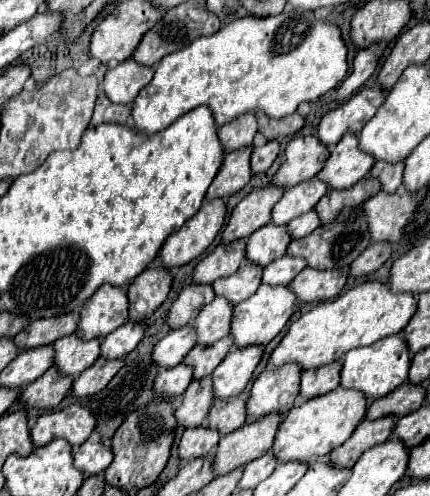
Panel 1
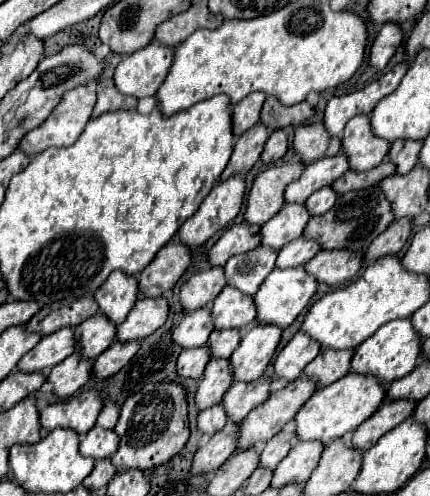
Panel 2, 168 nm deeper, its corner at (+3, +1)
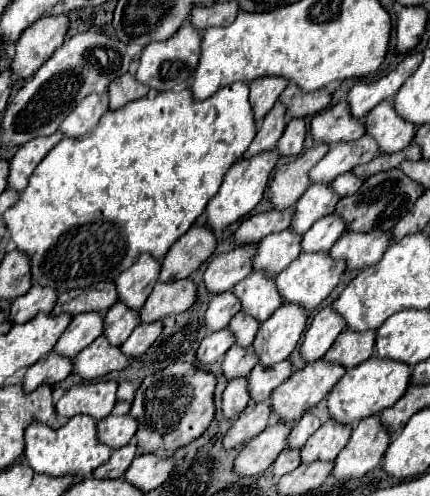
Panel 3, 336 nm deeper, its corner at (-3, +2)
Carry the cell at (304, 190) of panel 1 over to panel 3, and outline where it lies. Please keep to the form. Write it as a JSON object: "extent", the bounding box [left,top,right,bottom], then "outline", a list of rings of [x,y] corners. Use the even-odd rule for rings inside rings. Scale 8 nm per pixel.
{"extent":[310,134,378,184],"outline":[[[364,134],[354,142],[334,144],[330,152],[310,170],[310,180],[330,184],[336,176],[350,172],[354,166],[366,164],[376,158],[378,152],[378,144],[374,142],[374,138],[370,138],[370,134]]]}

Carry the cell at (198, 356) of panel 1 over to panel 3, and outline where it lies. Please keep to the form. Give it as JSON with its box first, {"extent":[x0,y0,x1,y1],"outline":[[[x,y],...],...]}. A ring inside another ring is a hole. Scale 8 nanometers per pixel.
{"extent":[228,312,260,346],"outline":[[[238,312],[238,314],[230,320],[228,330],[234,332],[236,344],[240,344],[240,346],[250,346],[250,344],[254,342],[254,338],[256,338],[258,326],[260,326],[260,322],[258,322],[256,318],[250,318],[250,314]]]}

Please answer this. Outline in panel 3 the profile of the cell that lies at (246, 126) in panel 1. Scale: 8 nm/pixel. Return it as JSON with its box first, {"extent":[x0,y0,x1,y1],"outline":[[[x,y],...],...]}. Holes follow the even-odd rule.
{"extent":[250,78,286,122],"outline":[[[258,78],[258,82],[250,82],[250,102],[258,122],[270,112],[286,86],[286,78]]]}

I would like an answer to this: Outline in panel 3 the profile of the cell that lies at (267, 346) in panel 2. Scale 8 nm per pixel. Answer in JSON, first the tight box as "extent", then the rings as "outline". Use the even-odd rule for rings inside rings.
{"extent":[254,304,308,366],"outline":[[[282,304],[266,322],[262,322],[254,340],[254,350],[260,364],[272,366],[286,360],[296,348],[306,328],[306,320],[308,312],[302,310],[302,306]]]}

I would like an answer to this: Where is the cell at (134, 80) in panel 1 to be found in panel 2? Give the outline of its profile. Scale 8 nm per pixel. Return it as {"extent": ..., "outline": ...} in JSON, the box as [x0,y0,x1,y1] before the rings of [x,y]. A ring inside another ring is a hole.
{"extent":[114,43,174,99],"outline":[[[150,43],[148,47],[122,59],[114,71],[116,89],[122,95],[132,95],[136,99],[154,95],[168,73],[172,51],[174,49],[160,43]]]}

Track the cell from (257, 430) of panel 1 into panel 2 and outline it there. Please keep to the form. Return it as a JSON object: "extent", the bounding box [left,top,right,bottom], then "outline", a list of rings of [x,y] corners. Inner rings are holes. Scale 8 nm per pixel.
{"extent":[238,379,316,449],"outline":[[[296,379],[284,389],[274,391],[268,401],[250,411],[250,415],[238,427],[238,449],[248,449],[258,441],[270,441],[288,421],[294,419],[298,409],[316,391],[314,381]]]}

